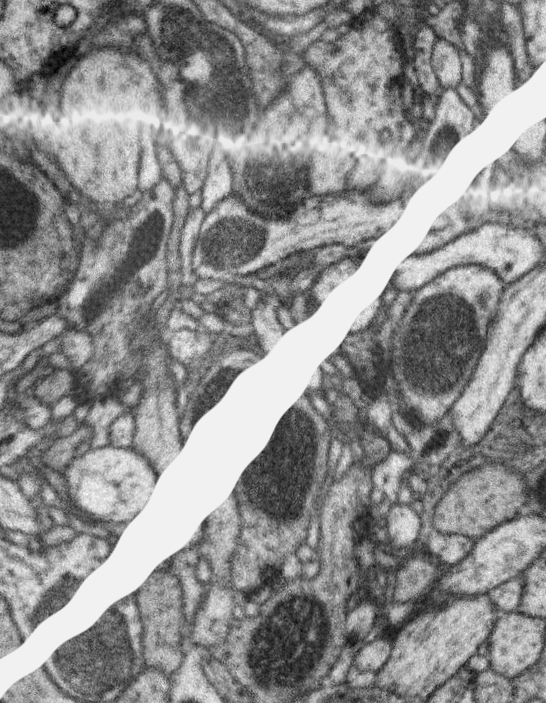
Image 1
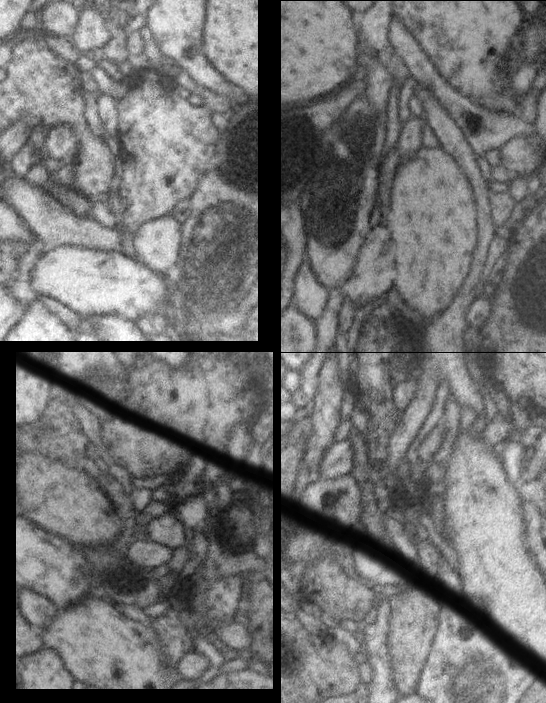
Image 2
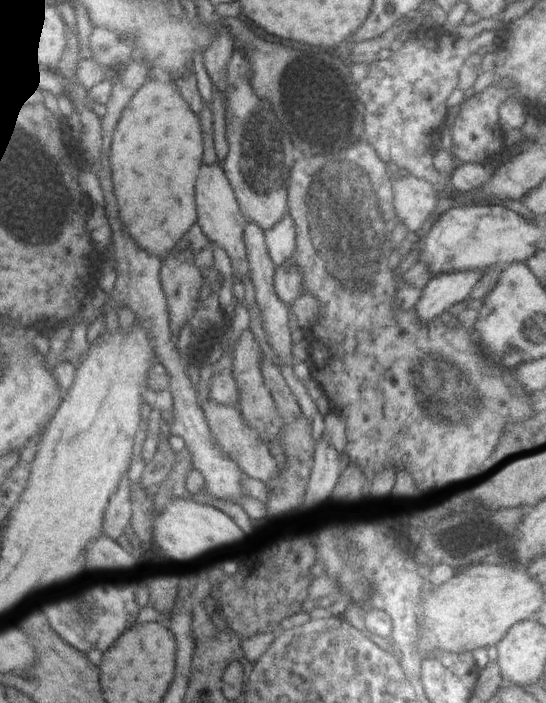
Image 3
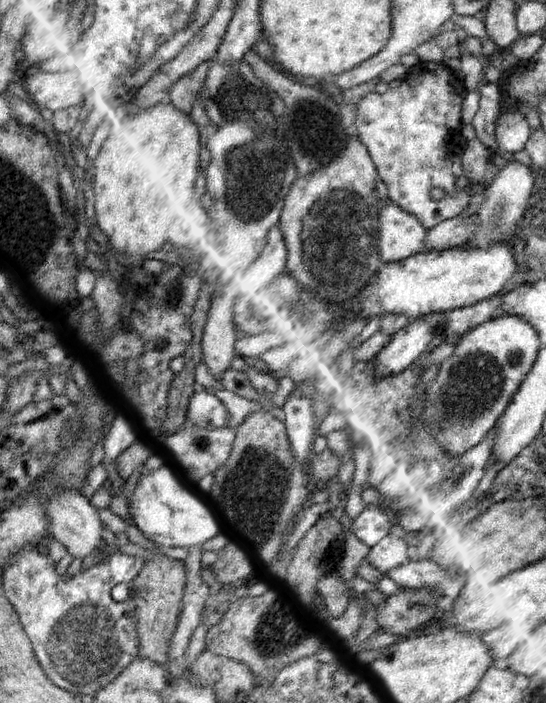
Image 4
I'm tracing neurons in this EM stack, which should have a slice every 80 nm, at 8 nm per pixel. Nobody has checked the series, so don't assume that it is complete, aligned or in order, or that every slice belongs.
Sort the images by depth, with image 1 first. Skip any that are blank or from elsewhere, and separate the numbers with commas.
1, 4, 2, 3

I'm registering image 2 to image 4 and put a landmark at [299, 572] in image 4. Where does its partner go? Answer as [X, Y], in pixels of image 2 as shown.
[256, 553]

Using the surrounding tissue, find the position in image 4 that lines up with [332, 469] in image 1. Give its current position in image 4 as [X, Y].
[309, 511]

